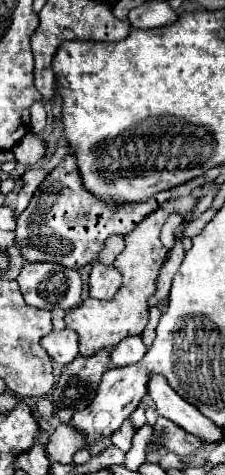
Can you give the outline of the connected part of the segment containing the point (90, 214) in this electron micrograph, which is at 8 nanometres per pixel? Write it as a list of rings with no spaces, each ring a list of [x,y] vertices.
[[[67,155],[39,185],[35,195],[31,197],[27,209],[17,217],[17,245],[21,247],[21,253],[27,261],[51,261],[61,263],[65,267],[79,269],[87,263],[97,261],[103,243],[111,235],[125,235],[133,231],[133,227],[157,207],[157,203],[167,201],[177,195],[189,195],[195,187],[203,185],[205,177],[191,179],[189,183],[183,183],[181,187],[175,187],[173,191],[165,191],[161,195],[155,195],[155,199],[137,203],[137,205],[119,205],[119,203],[101,203],[99,199],[93,199],[79,177],[77,161],[73,155]]]

